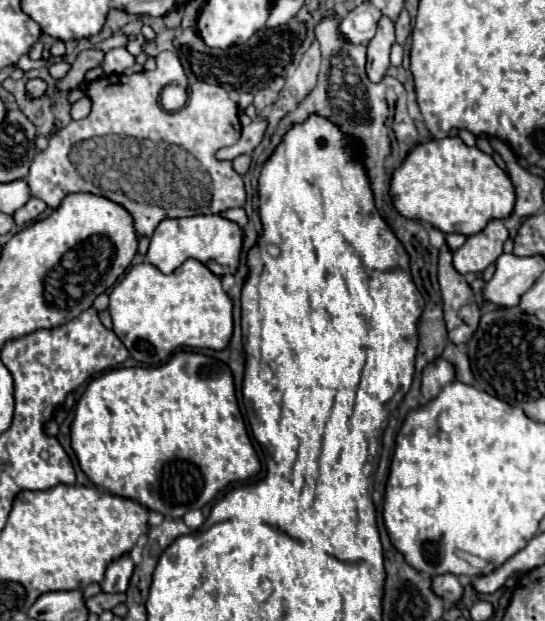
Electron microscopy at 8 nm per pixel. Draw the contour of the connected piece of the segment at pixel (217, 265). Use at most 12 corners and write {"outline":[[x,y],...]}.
{"outline":[[222,215],[166,219],[146,257],[162,273],[198,259],[236,273],[242,229]]}

